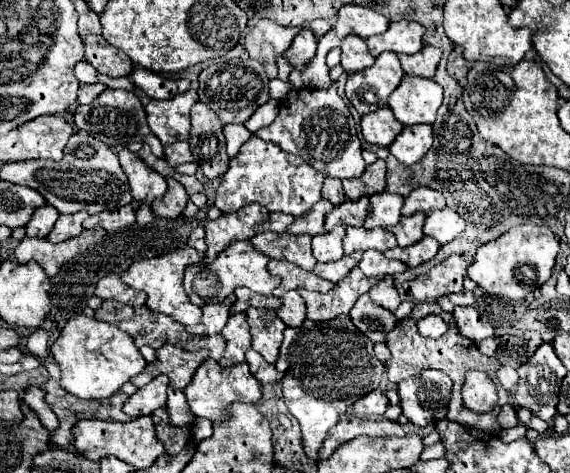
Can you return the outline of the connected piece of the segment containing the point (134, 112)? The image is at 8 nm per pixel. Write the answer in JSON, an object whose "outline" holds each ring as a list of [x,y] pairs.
{"outline":[[[106,88],[92,104],[78,106],[78,110],[74,114],[74,124],[80,130],[90,132],[92,136],[96,136],[98,140],[102,140],[104,144],[108,144],[114,150],[126,148],[132,142],[146,142],[150,146],[160,142],[148,128],[146,112],[144,112],[144,106],[142,106],[140,98],[134,96],[132,92],[126,92],[126,90],[110,90],[110,88]]]}

